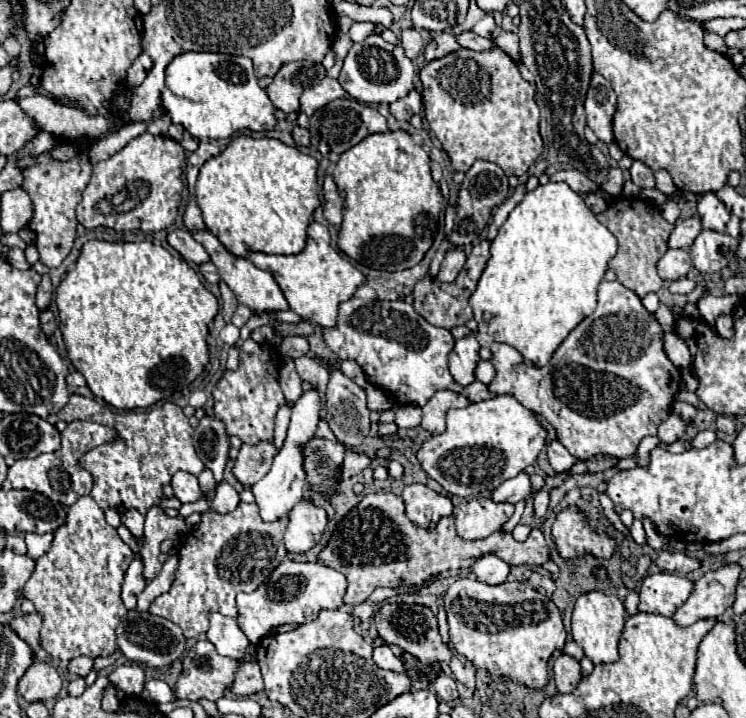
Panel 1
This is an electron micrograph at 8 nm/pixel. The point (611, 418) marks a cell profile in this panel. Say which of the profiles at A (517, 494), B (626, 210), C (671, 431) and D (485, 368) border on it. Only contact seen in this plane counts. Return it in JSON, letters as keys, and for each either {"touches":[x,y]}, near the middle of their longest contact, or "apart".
{"A":"apart","B":{"touches":[628,288]},"C":{"touches":[661,423]},"D":{"touches":[495,372]}}

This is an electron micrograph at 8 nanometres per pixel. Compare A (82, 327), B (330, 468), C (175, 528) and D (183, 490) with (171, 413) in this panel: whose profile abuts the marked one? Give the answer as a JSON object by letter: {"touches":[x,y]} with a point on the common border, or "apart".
{"A":{"touches":[113,406]},"B":"apart","C":{"touches":[150,508]},"D":{"touches":[184,471]}}

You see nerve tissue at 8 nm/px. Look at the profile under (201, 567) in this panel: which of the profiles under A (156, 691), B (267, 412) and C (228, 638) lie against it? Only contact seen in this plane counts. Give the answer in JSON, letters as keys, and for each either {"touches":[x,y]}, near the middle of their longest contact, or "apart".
{"A":"apart","B":"apart","C":{"touches":[220,613]}}

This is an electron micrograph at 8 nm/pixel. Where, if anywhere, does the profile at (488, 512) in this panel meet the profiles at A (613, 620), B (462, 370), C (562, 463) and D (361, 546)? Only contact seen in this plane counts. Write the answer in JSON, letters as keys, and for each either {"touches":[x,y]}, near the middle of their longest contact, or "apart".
{"A":"apart","B":"apart","C":"apart","D":{"touches":[467,539]}}

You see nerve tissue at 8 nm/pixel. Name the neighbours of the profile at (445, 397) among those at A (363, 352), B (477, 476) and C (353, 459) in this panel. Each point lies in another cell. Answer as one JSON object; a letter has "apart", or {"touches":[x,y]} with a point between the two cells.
{"A":{"touches":[441,389]},"B":{"touches":[446,414]},"C":"apart"}

